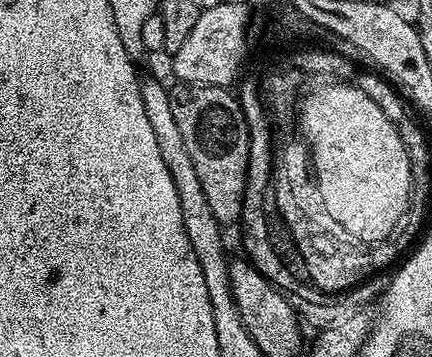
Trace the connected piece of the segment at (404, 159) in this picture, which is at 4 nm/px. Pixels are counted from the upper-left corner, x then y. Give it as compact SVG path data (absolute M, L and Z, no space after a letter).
M355 84L331 85L335 86L327 86L324 90L311 90L308 94L306 91L306 93L302 95L298 106L298 133L301 135L306 149L309 151L309 166L313 171L314 183L319 187L321 196L324 197L324 204L326 208L328 208L329 215L333 216L333 220L335 220L337 224L341 224L341 227L345 228L345 232L349 234L356 243L374 244L382 242L384 239L389 239L395 234L397 227L404 221L404 217L408 213L408 207L411 204L411 161L407 155L405 144L397 132L397 128L389 120L389 116L385 116L385 112L381 112L381 108L377 108L377 104L373 104L373 100L369 100L369 96L366 92L360 90L358 85Z

